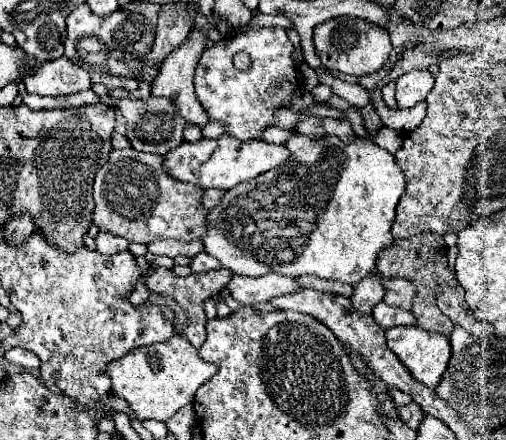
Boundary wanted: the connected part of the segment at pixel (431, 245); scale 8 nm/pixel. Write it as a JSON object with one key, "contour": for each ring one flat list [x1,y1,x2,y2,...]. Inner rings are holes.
{"contour":[[423,234,423,236,413,236,411,240,397,240,395,248,387,248,383,256,379,256,377,272,383,276,393,276,393,278,405,278,411,280,417,286,417,296,413,300,413,316,415,316,415,326,427,332,441,332,449,336,449,332,455,328,455,324,437,308,437,296,441,292,441,286,459,286,455,272,447,264,447,246,443,242,443,236,439,234]]}

